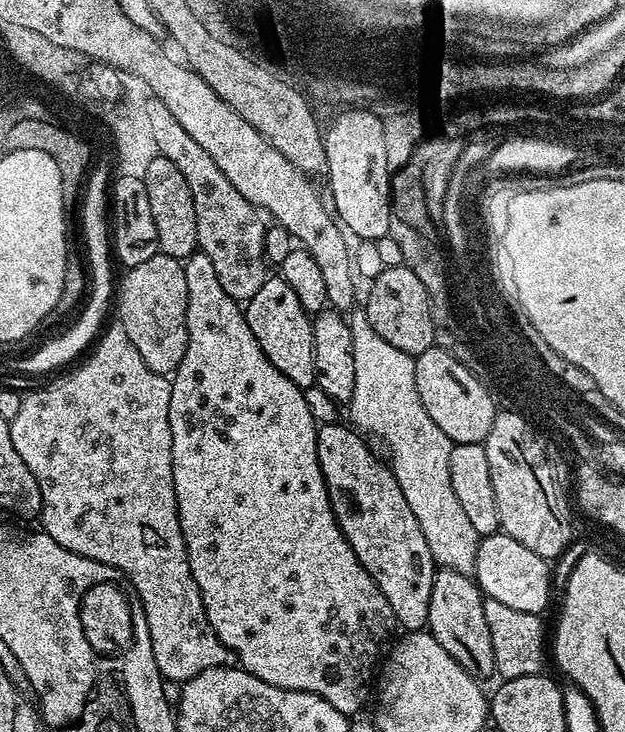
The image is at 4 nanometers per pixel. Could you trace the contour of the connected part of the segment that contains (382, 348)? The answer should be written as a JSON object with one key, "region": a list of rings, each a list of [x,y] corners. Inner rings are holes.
{"region":[[[363,307],[351,309],[350,323],[354,338],[351,423],[361,433],[369,437],[377,436],[388,443],[392,451],[390,467],[394,478],[398,486],[402,486],[402,495],[410,505],[414,518],[418,518],[418,527],[437,565],[472,576],[476,571],[478,546],[482,538],[467,520],[458,502],[458,494],[454,494],[454,482],[450,482],[452,440],[442,434],[438,422],[426,414],[426,406],[422,406],[422,398],[418,398],[415,359],[398,350],[398,346],[390,346],[390,342],[382,338],[382,334],[370,326],[370,318]]]}

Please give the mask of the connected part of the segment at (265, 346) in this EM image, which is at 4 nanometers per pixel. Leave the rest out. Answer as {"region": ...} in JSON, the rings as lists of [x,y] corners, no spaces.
{"region":[[[279,274],[269,275],[268,280],[259,287],[258,294],[250,298],[244,308],[244,317],[250,326],[250,334],[258,338],[258,346],[294,382],[302,389],[308,389],[316,382],[314,366],[314,334],[312,333],[313,317],[298,302],[298,294]]]}

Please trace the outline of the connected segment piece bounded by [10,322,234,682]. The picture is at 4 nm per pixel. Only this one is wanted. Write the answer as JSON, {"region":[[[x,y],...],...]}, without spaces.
{"region":[[[118,322],[110,324],[99,333],[94,347],[71,369],[73,372],[69,376],[64,376],[61,380],[56,380],[53,384],[48,384],[45,388],[40,388],[37,392],[27,393],[24,396],[22,406],[18,409],[18,415],[10,421],[10,438],[14,442],[14,450],[18,450],[22,462],[26,462],[26,466],[30,466],[30,474],[34,474],[34,478],[38,482],[41,507],[38,520],[39,523],[44,523],[41,524],[42,531],[50,538],[54,538],[54,542],[58,542],[58,546],[62,546],[79,556],[90,558],[94,562],[114,566],[123,576],[128,577],[128,583],[140,595],[140,605],[144,607],[146,626],[150,630],[150,642],[154,646],[154,662],[158,666],[160,675],[168,682],[172,682],[172,680],[183,682],[202,674],[202,670],[214,670],[231,665],[234,657],[232,651],[214,634],[214,626],[210,626],[202,602],[202,594],[198,590],[198,582],[194,582],[194,574],[190,570],[186,542],[178,518],[178,502],[174,494],[172,435],[170,434],[171,379],[150,370],[150,366],[146,366],[142,354],[138,354],[134,342],[130,342],[130,337],[126,335],[126,326],[122,326]]]}

